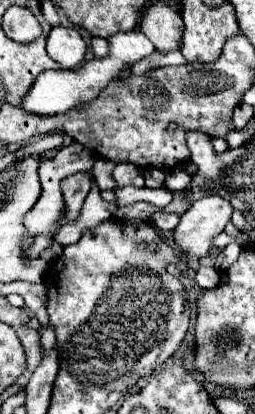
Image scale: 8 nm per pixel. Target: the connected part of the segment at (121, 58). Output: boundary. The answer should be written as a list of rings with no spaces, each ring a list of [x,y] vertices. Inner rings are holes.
[[[118,31],[116,35],[110,37],[108,43],[108,55],[102,59],[92,59],[88,63],[84,63],[80,69],[76,71],[68,71],[68,69],[56,69],[56,71],[44,71],[36,77],[36,81],[32,83],[32,87],[28,89],[28,93],[20,99],[20,109],[32,113],[32,115],[60,115],[66,113],[74,107],[86,105],[92,99],[96,99],[96,95],[112,81],[116,79],[128,65],[132,67],[132,63],[138,63],[140,59],[148,57],[154,51],[152,41],[140,31]]]

